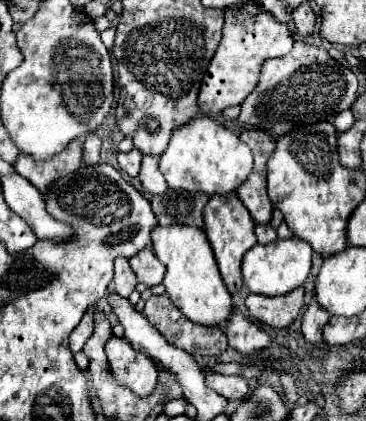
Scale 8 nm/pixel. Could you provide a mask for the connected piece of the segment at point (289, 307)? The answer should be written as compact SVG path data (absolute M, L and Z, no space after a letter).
M296 288L288 296L280 298L248 294L246 306L252 318L256 318L258 322L272 328L288 328L304 306L304 288Z

